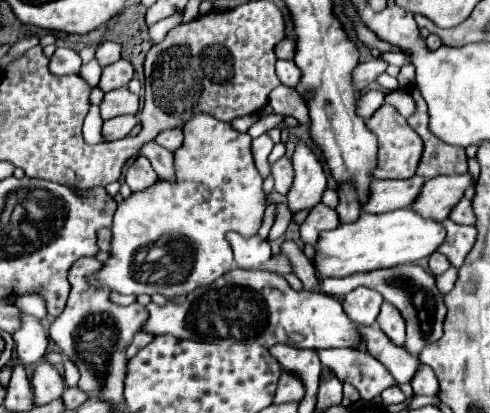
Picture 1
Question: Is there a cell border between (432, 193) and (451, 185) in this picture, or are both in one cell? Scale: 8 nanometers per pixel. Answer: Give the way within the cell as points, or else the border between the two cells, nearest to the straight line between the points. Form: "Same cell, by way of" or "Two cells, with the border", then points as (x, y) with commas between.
Same cell, by way of (441, 187)

